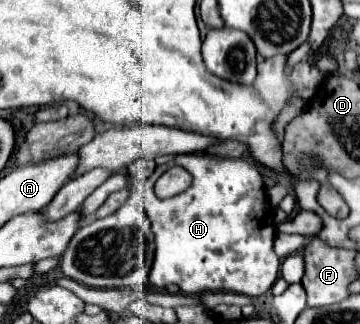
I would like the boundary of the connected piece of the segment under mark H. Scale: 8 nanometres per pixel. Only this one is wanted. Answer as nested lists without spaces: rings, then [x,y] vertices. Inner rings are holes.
[[[183,154],[169,164],[157,166],[157,170],[147,178],[143,190],[143,206],[151,220],[151,230],[155,234],[155,260],[149,272],[151,288],[165,288],[177,284],[185,294],[203,292],[237,292],[245,296],[265,294],[279,274],[279,256],[273,252],[275,224],[273,206],[267,200],[267,190],[259,166],[251,158],[219,158],[207,154]],[[171,166],[183,166],[191,176],[193,184],[167,200],[161,200],[153,192],[155,180]]]

